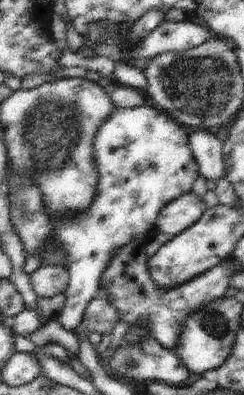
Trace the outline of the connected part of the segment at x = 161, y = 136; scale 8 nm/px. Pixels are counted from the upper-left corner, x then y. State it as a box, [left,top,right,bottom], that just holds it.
[51,106,199,332]

